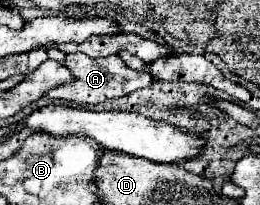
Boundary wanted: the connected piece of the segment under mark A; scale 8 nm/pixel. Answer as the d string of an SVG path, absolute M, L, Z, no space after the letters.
M75 53L75 55L67 55L65 57L65 67L73 73L75 81L49 90L46 93L48 97L65 99L65 101L71 101L71 103L91 103L91 105L97 105L97 103L103 103L107 99L129 95L131 91L137 91L137 89L147 87L151 83L151 75L147 71L133 71L133 69L129 69L119 55L109 55L109 57L93 59L93 57L87 57L83 53Z

